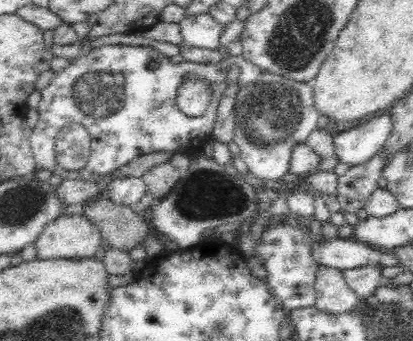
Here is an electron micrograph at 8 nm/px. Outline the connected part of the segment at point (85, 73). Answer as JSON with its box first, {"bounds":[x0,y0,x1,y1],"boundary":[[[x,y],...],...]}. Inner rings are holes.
{"bounds":[29,44,264,180],"boundary":[[[108,44],[92,48],[88,54],[74,59],[68,66],[54,73],[44,89],[37,107],[39,120],[29,139],[36,171],[51,170],[62,179],[100,180],[136,158],[154,152],[183,153],[188,157],[201,153],[213,134],[217,108],[228,88],[226,73],[230,66],[239,66],[237,82],[254,82],[264,71],[242,55],[226,54],[219,63],[174,63],[152,47]],[[148,62],[159,62],[158,69],[150,69]],[[190,73],[207,84],[209,104],[200,117],[184,114],[176,104],[177,88]],[[67,124],[84,126],[91,137],[91,156],[85,168],[78,171],[62,169],[55,159],[55,141]]]}

